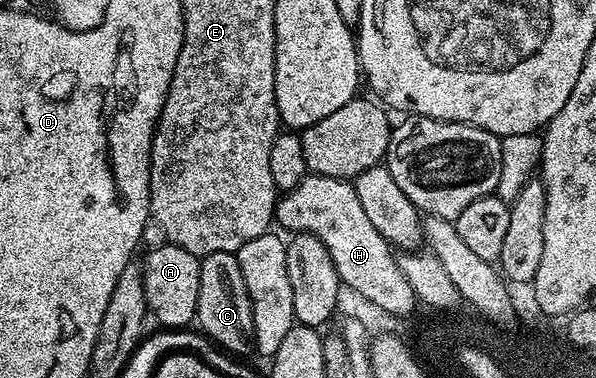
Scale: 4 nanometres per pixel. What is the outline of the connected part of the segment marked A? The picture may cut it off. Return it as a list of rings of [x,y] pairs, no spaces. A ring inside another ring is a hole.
[[[161,242],[146,254],[141,264],[143,290],[146,309],[158,320],[158,325],[169,330],[181,330],[194,323],[199,302],[199,270],[201,261],[198,256],[168,242]]]

